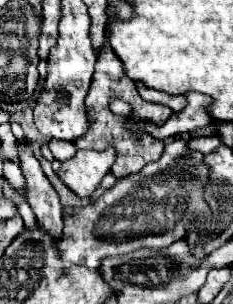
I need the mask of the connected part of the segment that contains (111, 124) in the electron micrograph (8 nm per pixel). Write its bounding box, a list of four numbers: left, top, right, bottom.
[73,44,173,178]

